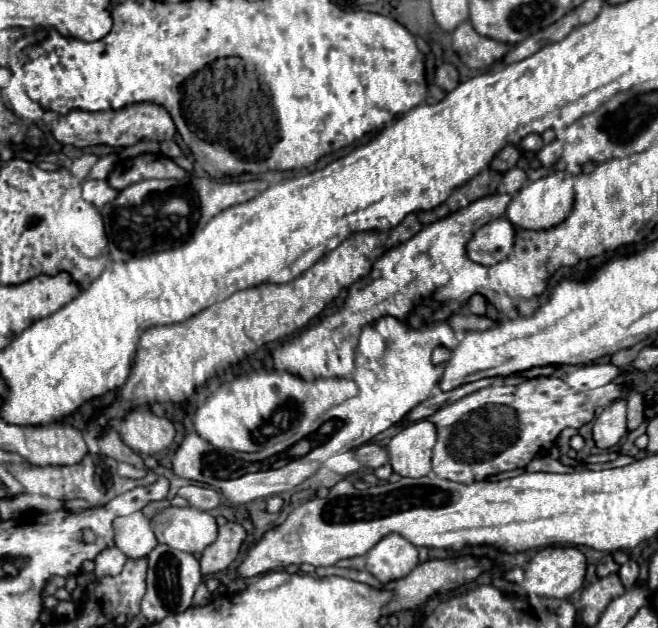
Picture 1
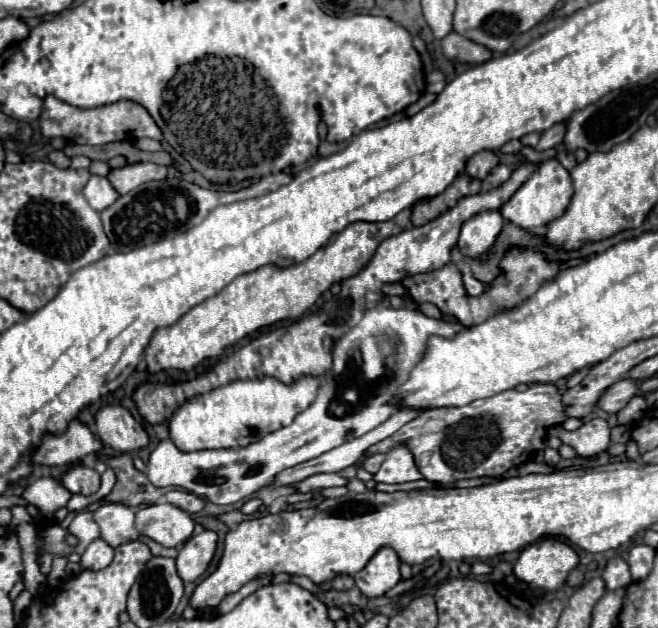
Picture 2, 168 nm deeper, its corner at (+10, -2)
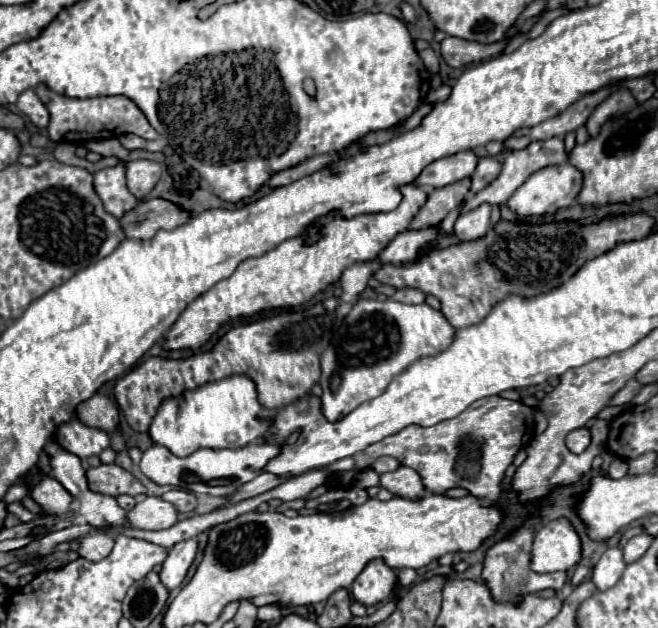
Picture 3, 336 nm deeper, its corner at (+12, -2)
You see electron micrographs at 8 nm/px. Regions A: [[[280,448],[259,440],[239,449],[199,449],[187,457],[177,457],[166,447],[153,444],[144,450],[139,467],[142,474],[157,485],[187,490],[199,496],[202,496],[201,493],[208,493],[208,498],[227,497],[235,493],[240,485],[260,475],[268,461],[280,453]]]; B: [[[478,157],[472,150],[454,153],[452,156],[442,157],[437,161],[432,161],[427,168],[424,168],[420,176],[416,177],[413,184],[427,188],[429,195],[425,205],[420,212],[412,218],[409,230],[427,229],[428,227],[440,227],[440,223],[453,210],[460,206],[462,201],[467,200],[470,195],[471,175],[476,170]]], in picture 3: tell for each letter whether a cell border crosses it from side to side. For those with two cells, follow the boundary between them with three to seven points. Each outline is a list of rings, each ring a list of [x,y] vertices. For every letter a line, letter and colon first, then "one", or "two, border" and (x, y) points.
A: one
B: two, border (470, 178), (465, 177), (438, 188), (428, 189)

